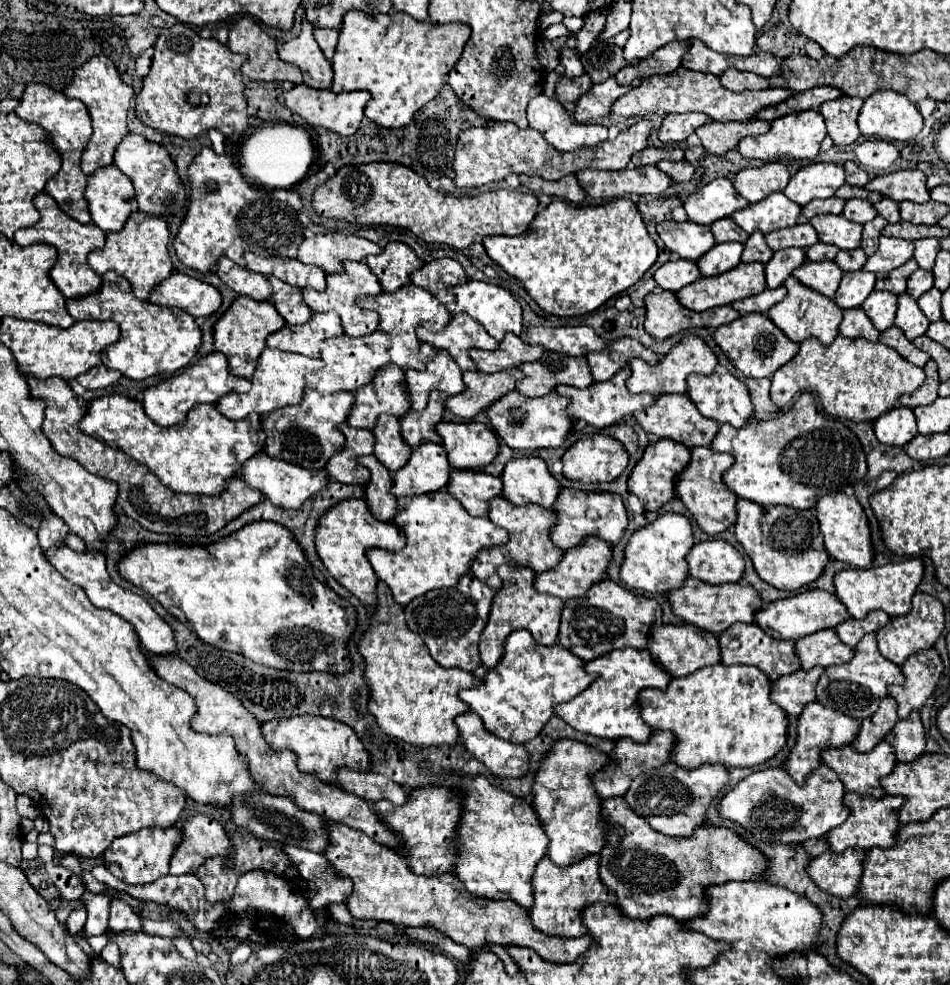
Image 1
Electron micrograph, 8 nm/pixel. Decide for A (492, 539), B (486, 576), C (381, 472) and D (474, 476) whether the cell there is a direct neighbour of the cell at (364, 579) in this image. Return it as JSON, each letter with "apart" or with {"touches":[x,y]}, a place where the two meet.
{"A":{"touches":[385,549]},"B":"apart","C":{"touches":[372,514]},"D":"apart"}

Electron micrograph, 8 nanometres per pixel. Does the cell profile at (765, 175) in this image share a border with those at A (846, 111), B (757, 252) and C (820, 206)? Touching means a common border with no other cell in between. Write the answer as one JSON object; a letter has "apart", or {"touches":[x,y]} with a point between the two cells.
{"A":"apart","B":"apart","C":"apart"}

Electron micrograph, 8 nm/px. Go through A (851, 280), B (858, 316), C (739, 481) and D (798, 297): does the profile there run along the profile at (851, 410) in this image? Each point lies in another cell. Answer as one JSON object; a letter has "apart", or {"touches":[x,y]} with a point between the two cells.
{"A":"apart","B":{"touches":[858,337]},"C":{"touches":[832,416]},"D":{"touches":[819,341]}}

